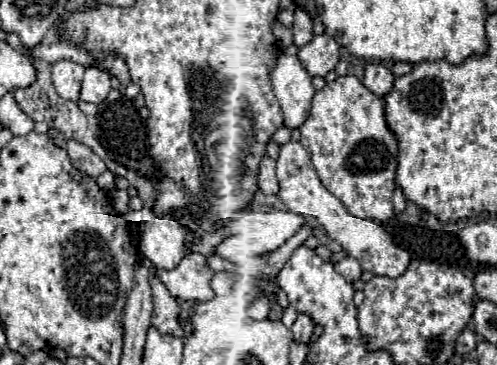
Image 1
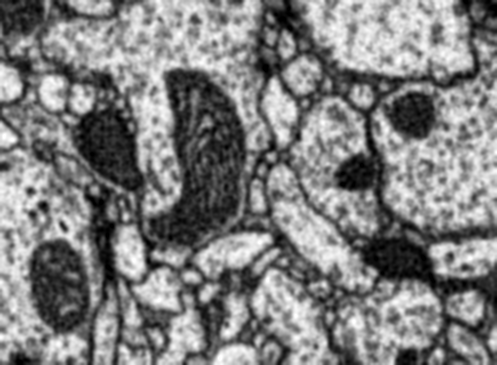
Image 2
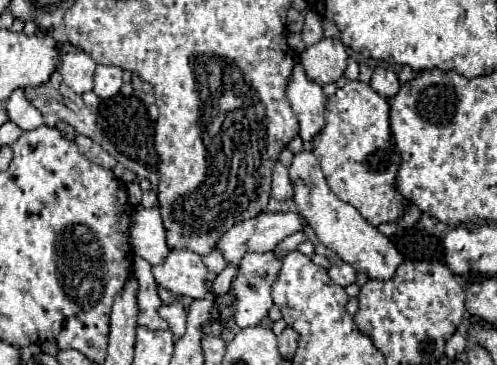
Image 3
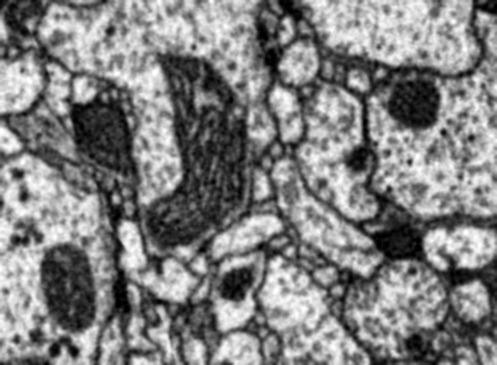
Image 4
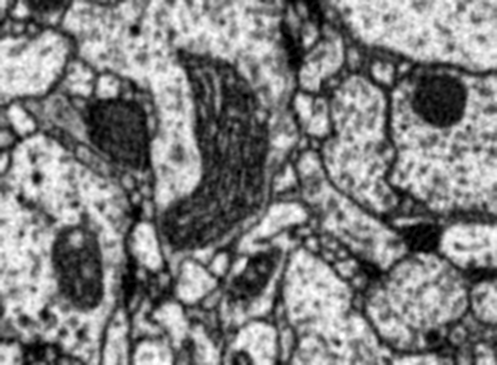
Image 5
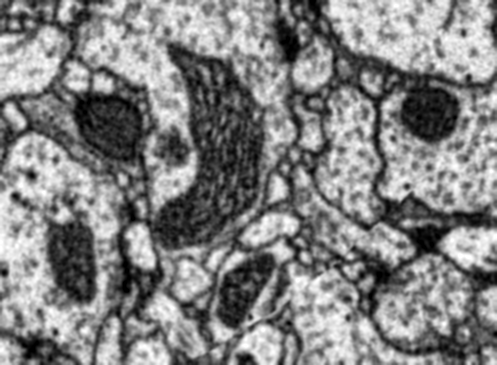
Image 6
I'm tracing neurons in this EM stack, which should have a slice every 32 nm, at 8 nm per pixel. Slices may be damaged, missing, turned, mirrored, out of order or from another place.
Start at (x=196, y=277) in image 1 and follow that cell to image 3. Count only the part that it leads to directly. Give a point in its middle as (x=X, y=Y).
(x=185, y=273)

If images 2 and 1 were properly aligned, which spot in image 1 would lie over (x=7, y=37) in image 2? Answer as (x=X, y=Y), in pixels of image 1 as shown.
(x=23, y=23)

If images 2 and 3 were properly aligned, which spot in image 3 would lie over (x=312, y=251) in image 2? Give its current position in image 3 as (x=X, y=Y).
(x=333, y=237)

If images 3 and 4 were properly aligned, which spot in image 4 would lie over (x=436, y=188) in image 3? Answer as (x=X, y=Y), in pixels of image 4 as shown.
(x=415, y=186)

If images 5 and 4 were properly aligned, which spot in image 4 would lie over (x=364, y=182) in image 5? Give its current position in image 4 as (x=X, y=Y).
(x=341, y=189)

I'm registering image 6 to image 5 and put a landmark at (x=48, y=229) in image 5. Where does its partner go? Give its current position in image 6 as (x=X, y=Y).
(x=43, y=227)

